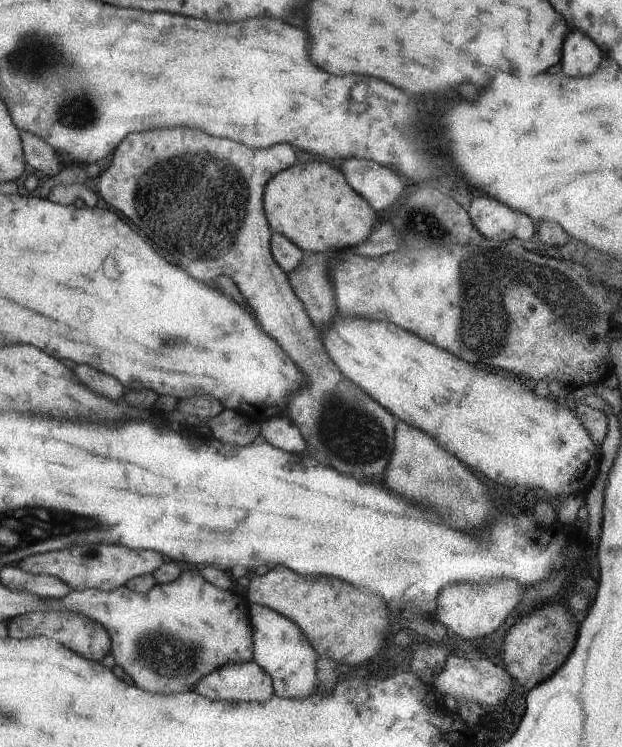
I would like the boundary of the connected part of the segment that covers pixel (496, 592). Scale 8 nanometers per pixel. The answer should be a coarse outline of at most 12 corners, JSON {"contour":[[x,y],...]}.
{"contour":[[513,580],[451,584],[435,618],[453,635],[483,638],[519,607]]}

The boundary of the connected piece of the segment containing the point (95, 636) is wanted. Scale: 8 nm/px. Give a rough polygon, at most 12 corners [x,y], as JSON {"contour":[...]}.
{"contour":[[67,611],[28,612],[6,622],[6,636],[37,635],[89,658],[111,649],[104,626]]}

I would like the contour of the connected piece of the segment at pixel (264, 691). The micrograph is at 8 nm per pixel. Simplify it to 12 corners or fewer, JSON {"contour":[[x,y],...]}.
{"contour":[[252,660],[213,670],[193,690],[212,701],[265,702],[272,678]]}

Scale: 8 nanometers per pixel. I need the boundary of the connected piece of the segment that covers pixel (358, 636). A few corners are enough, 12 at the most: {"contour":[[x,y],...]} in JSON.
{"contour":[[273,566],[249,603],[292,619],[317,654],[373,658],[385,602],[327,576]]}

